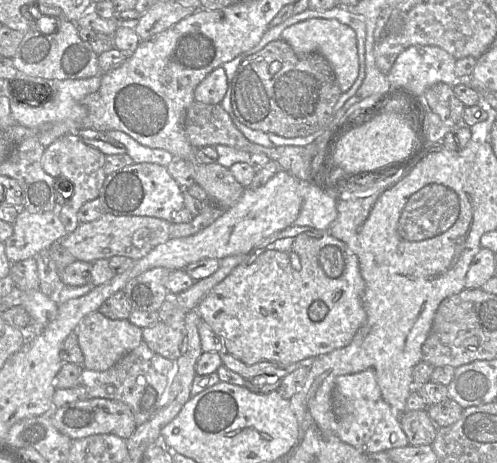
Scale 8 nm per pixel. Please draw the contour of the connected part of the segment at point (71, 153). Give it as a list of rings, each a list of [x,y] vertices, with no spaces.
[[[78,133],[61,136],[45,148],[42,167],[54,178],[63,177],[74,186],[71,198],[62,206],[57,207],[59,218],[67,234],[73,232],[79,225],[78,212],[80,208],[91,200],[99,197],[100,190],[106,178],[104,171],[105,155],[95,147],[85,144]]]

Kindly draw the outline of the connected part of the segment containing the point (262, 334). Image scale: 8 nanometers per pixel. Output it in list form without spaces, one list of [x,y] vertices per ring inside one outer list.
[[[291,225],[265,239],[255,247],[231,273],[199,302],[196,307],[202,321],[218,334],[224,342],[224,351],[241,360],[247,365],[261,361],[292,364],[307,358],[316,358],[348,345],[359,328],[365,323],[367,314],[362,303],[365,281],[359,268],[356,254],[341,240],[334,237],[328,230],[320,230],[309,226]]]

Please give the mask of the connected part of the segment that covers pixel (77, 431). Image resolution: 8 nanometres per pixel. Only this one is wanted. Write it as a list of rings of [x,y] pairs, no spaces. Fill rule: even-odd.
[[[93,398],[78,400],[51,412],[53,425],[72,440],[96,434],[114,434],[124,440],[128,439],[136,429],[135,418],[128,405],[117,400]]]

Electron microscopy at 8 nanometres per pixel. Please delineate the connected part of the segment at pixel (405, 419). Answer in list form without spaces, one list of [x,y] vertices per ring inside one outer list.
[[[427,410],[405,411],[400,423],[411,446],[432,445],[439,429]]]

